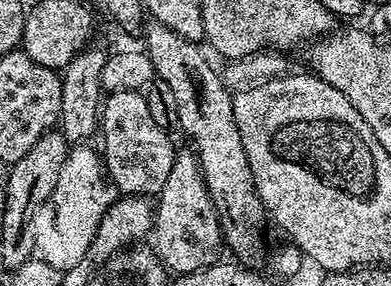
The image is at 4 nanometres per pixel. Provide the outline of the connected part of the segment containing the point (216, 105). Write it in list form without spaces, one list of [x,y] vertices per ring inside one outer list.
[[[149,19],[144,28],[146,43],[144,48],[152,60],[155,75],[171,86],[176,95],[176,105],[180,111],[177,129],[183,130],[188,137],[194,138],[193,149],[198,155],[202,166],[202,175],[206,181],[208,192],[214,198],[218,208],[218,217],[222,224],[222,237],[225,245],[235,254],[241,265],[247,268],[257,267],[262,258],[262,221],[267,221],[268,215],[262,201],[258,199],[258,191],[254,189],[254,179],[250,177],[250,165],[244,156],[244,144],[240,140],[240,132],[236,128],[234,115],[234,99],[225,79],[214,70],[209,60],[204,56],[201,45],[188,41],[158,20]]]

